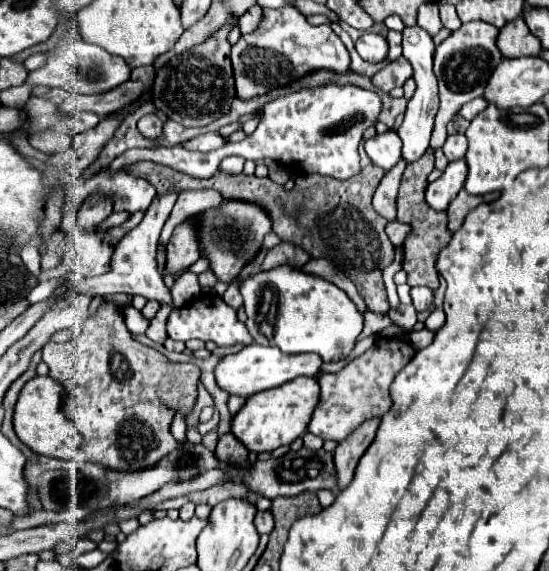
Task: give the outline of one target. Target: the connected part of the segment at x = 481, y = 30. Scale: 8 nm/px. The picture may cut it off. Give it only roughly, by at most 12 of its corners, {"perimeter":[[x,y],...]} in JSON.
{"perimeter":[[469,22],[437,48],[439,112],[431,146],[447,122],[483,96],[501,62],[499,30]]}

